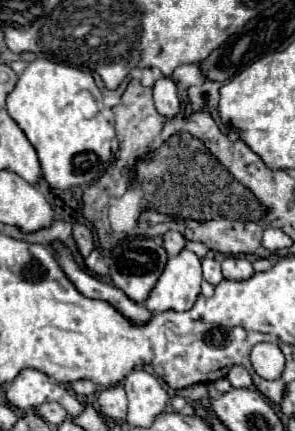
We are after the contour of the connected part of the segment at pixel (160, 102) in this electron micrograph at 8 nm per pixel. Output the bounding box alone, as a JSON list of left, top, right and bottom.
[154,78,180,118]

